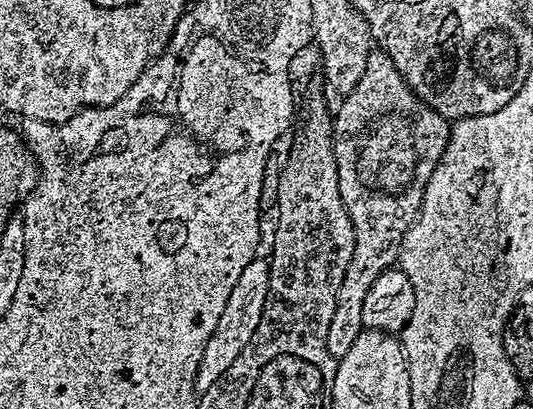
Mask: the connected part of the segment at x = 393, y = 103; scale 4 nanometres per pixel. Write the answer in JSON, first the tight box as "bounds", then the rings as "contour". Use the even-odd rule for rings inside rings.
{"bounds":[326,50,450,361],"contour":[[[372,50],[370,57],[366,59],[366,77],[362,77],[362,85],[356,85],[352,91],[360,91],[360,93],[354,93],[354,97],[349,97],[348,95],[343,96],[341,102],[343,104],[340,108],[335,108],[332,121],[332,144],[334,145],[334,157],[338,161],[338,189],[342,193],[342,201],[346,205],[346,213],[354,225],[354,253],[352,254],[350,265],[346,269],[346,277],[338,289],[338,297],[334,305],[334,317],[330,317],[330,329],[326,333],[326,349],[330,349],[330,353],[337,361],[342,357],[346,357],[347,351],[350,350],[350,345],[354,345],[354,341],[360,336],[360,332],[365,330],[364,322],[362,321],[362,301],[366,301],[366,293],[370,293],[370,285],[374,285],[374,281],[378,281],[380,274],[383,271],[389,270],[389,268],[399,260],[400,246],[404,240],[404,234],[406,234],[413,223],[416,222],[416,216],[420,213],[420,206],[426,193],[426,185],[444,155],[444,150],[448,144],[448,132],[450,130],[449,120],[443,119],[437,111],[427,107],[424,102],[413,93],[410,85],[406,85],[402,73],[398,73],[394,61],[390,61],[390,57],[382,50]],[[378,113],[380,113],[380,117],[386,117],[386,123],[384,123],[384,119],[380,119],[380,125],[378,125]],[[366,121],[370,123],[370,127],[364,127]]]}

